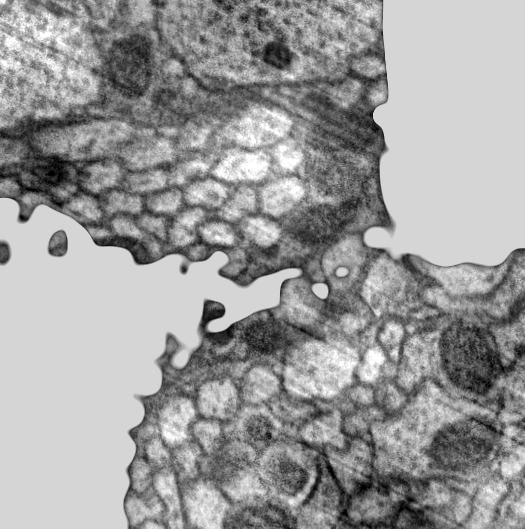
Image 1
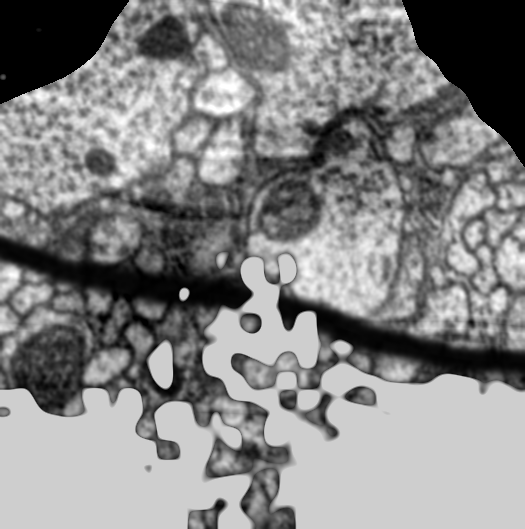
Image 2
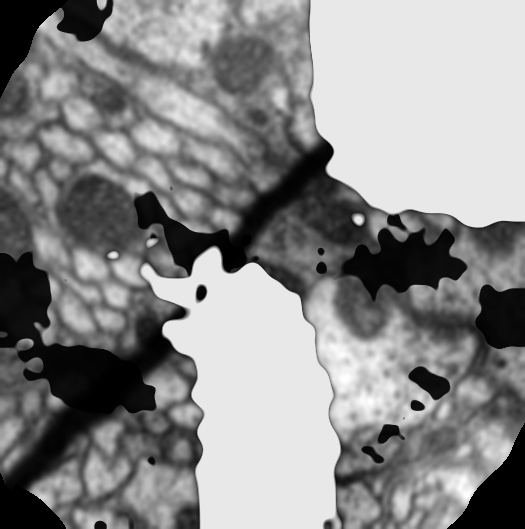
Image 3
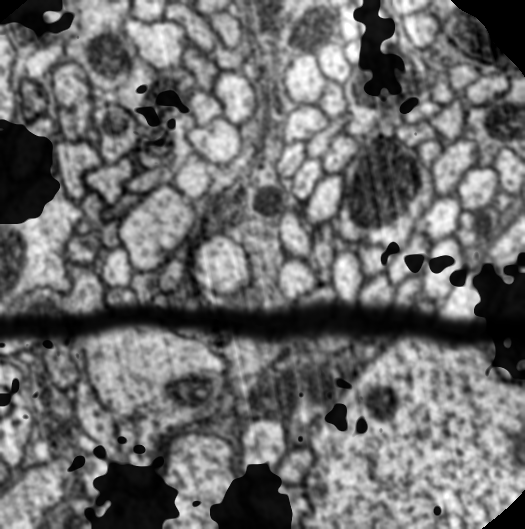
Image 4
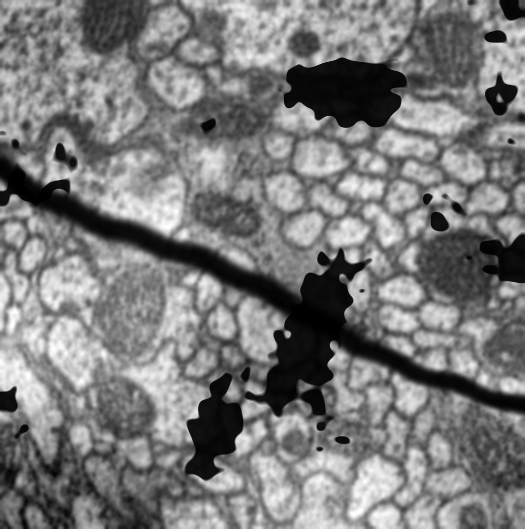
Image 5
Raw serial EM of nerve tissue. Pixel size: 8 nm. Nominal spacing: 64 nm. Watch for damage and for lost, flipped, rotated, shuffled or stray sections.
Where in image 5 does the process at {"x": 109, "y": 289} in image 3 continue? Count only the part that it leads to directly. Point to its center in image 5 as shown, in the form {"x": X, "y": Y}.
{"x": 396, "y": 321}

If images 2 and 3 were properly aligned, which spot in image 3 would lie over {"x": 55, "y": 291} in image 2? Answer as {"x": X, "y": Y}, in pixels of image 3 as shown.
{"x": 166, "y": 188}

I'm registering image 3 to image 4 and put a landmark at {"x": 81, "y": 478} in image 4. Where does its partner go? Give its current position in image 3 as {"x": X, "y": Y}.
{"x": 477, "y": 410}

